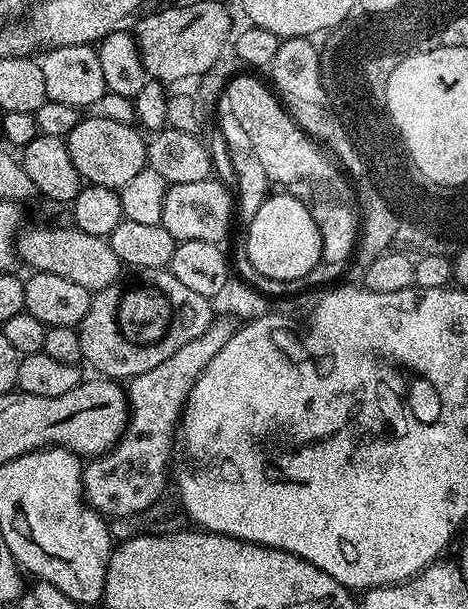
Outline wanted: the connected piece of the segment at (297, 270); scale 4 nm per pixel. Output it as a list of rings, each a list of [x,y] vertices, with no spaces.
[[[283,193],[267,197],[246,233],[246,255],[250,258],[251,265],[262,275],[271,275],[274,279],[302,279],[314,266],[319,266],[322,257],[322,238],[318,226],[313,213],[294,195]]]

